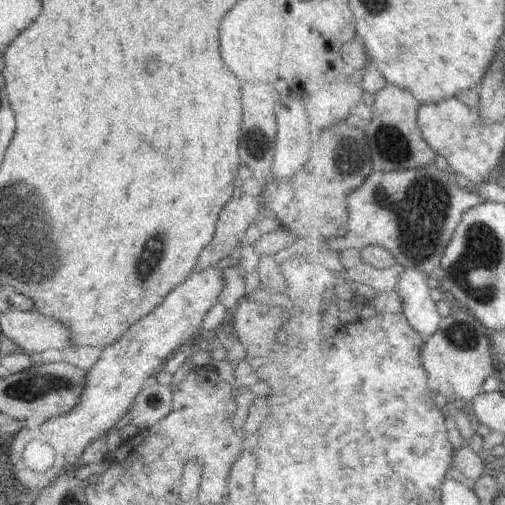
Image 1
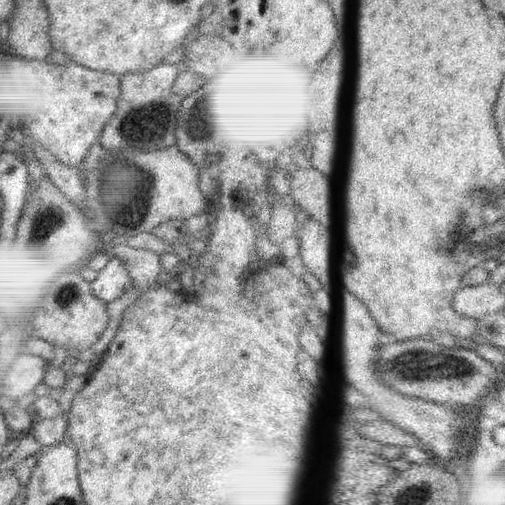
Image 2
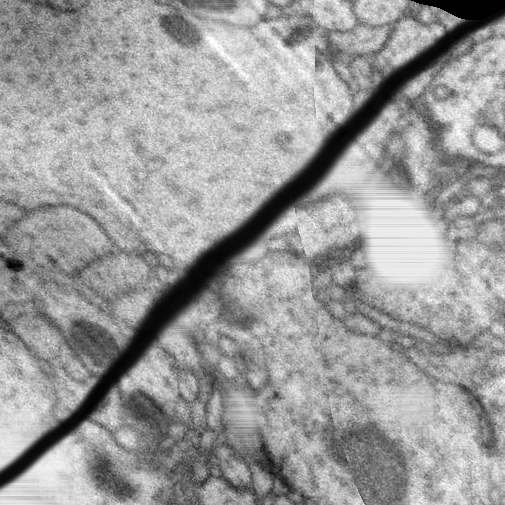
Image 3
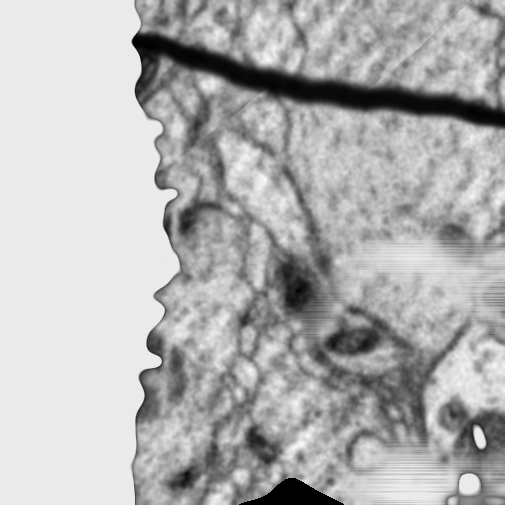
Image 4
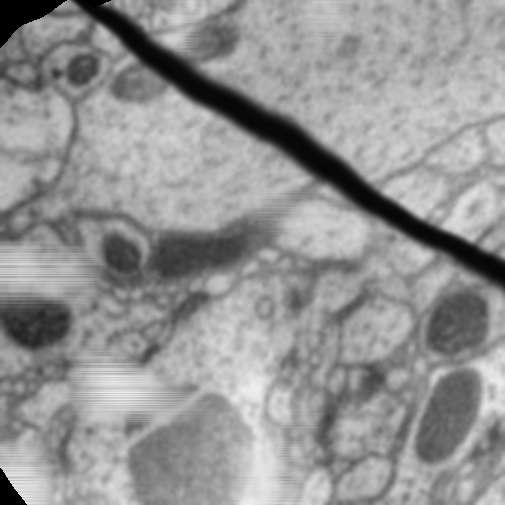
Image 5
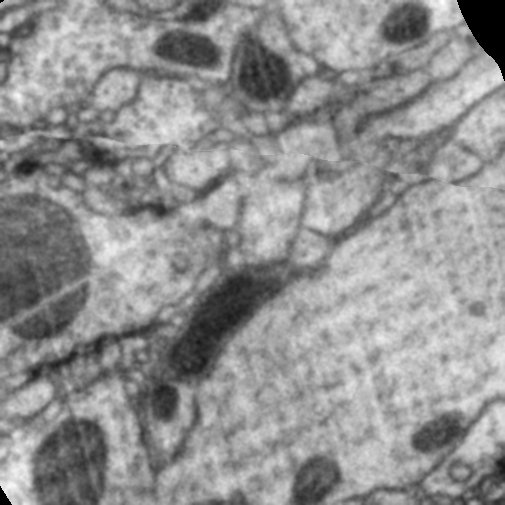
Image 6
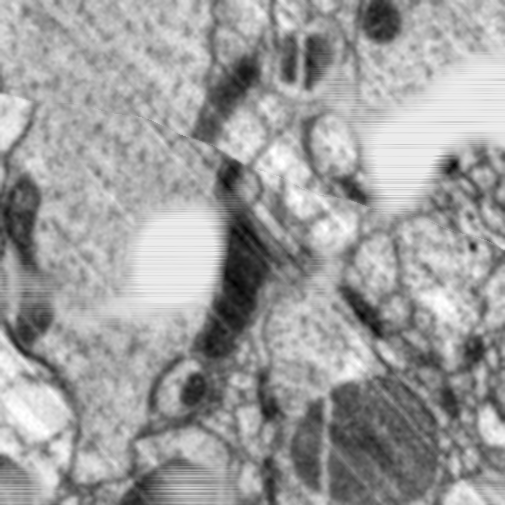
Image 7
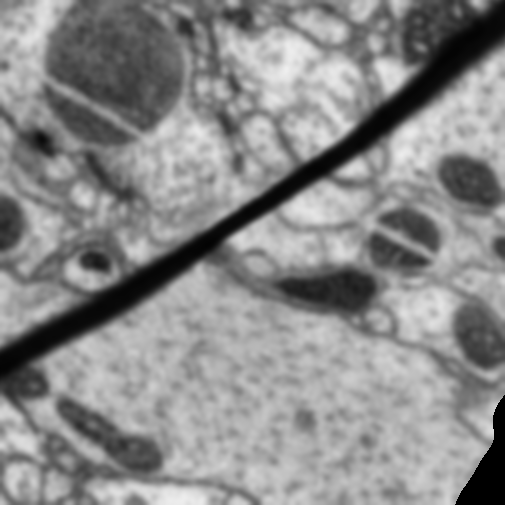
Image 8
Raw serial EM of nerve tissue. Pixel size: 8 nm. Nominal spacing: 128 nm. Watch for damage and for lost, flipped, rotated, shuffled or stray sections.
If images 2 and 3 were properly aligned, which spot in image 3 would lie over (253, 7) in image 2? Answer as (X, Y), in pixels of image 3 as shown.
(13, 274)

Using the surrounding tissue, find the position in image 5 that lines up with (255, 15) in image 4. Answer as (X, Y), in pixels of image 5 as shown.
(448, 191)

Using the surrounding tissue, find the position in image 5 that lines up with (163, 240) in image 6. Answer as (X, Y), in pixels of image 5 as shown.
(276, 334)

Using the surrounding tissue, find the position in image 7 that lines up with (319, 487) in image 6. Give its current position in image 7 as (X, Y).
(32, 295)

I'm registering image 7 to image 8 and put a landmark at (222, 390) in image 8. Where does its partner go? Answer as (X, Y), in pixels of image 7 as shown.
(118, 159)

